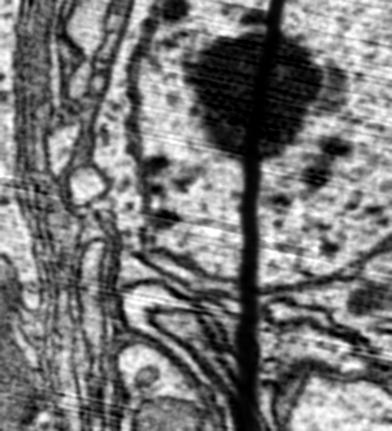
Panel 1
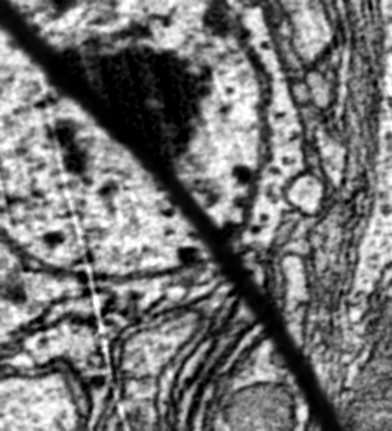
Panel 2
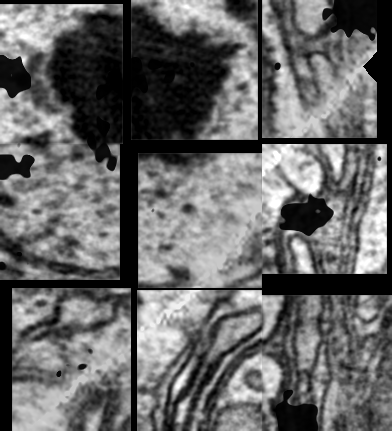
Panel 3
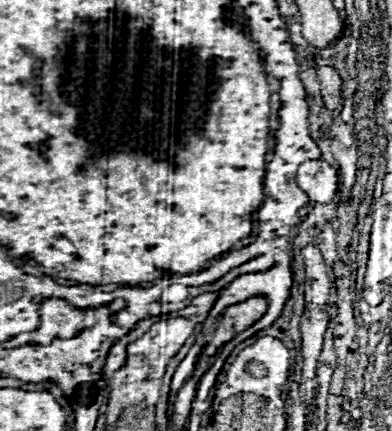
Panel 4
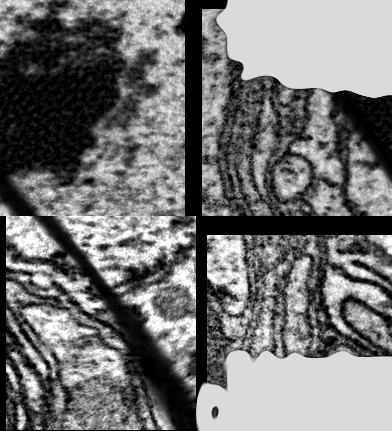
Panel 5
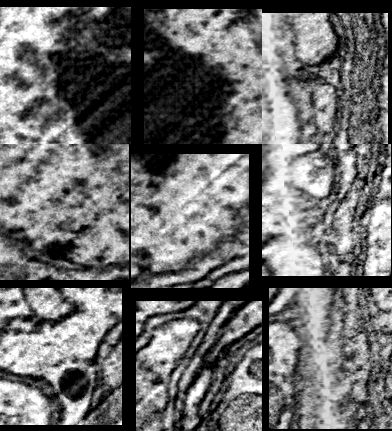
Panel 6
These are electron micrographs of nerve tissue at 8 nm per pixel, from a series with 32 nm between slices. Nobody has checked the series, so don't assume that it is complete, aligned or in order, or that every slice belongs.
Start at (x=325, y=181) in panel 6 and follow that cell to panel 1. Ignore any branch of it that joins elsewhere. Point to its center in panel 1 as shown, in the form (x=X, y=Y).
(x=83, y=186)

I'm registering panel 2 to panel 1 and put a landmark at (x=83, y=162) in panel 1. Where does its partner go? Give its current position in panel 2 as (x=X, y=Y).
(x=310, y=171)

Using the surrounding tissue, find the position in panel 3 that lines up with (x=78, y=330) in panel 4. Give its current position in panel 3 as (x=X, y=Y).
(x=97, y=323)

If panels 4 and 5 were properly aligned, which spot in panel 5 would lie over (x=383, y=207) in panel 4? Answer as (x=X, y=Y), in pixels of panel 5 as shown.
(x=222, y=207)

